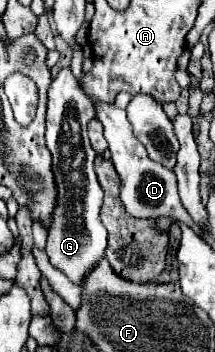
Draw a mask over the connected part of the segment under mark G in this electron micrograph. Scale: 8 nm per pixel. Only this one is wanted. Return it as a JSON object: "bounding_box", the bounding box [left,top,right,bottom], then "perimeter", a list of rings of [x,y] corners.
{"bounding_box":[46,69,106,285],"perimeter":[[[60,69],[48,89],[46,111],[46,147],[52,153],[54,183],[56,183],[56,207],[50,217],[46,255],[50,263],[60,269],[72,283],[82,285],[90,269],[94,269],[106,249],[106,229],[100,223],[102,187],[94,173],[96,151],[90,145],[86,125],[94,119],[94,105],[80,89],[70,69]]]}

